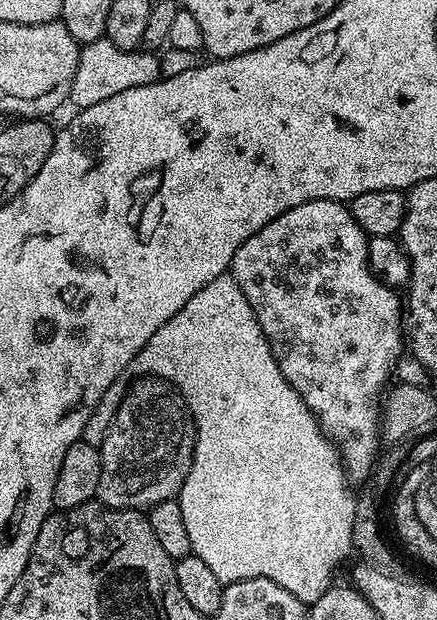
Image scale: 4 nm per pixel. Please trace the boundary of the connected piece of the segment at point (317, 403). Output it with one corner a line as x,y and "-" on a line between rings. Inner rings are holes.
312,200
308,204
288,208
288,212
284,212
276,220
264,224
264,228
260,228
260,232
256,232
256,236
248,236
248,240
244,240
244,244
240,244
236,256
232,256
232,264
229,269
236,284
240,284
240,292
244,292
244,296
248,296
248,304
252,304
252,312
256,312
256,320
272,348
272,356
276,356
280,372
284,372
284,380
288,380
288,384
292,384
292,388
296,388
296,392
304,400
304,404
308,404
308,408
318,419
326,437
338,447
338,452
342,456
342,466
351,483
364,481
369,476
374,461
378,458
380,399
391,381
395,362
404,350
403,299
397,298
394,295
397,293
370,271
370,265
366,262
368,260
367,241
368,235
362,231
360,224
356,224
356,220
352,220
349,205
332,200

